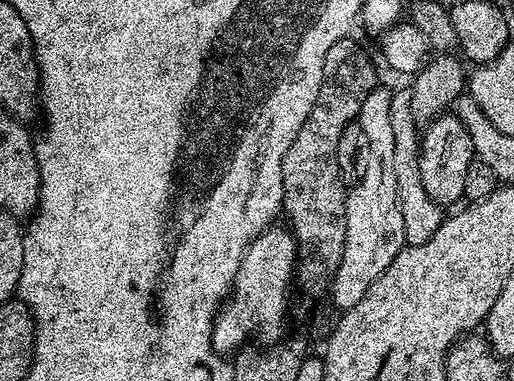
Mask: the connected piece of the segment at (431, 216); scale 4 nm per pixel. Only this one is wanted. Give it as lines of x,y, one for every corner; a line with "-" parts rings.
411,88
395,90
390,101
390,124
394,131
394,179
398,179
398,199
402,207
402,227
404,240
409,245
426,243
434,231
444,222
445,210
430,195
426,195
426,187
422,187
422,175
418,171
420,158
420,129
414,123
414,111
410,108

